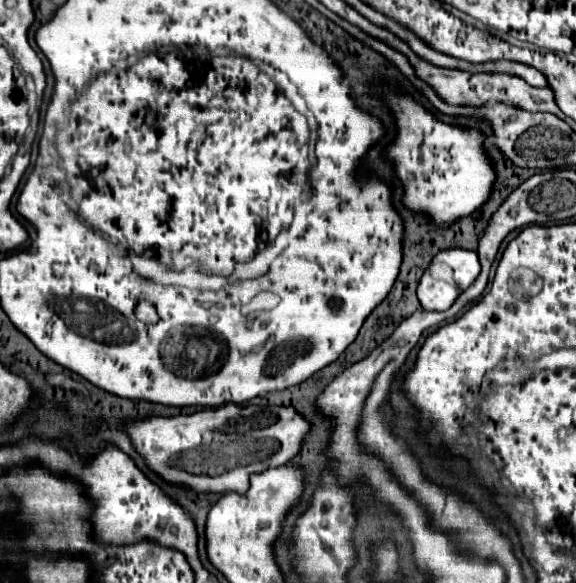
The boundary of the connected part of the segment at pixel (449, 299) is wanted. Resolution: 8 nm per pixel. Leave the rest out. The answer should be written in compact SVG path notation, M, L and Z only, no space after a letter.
M446 249L440 251L430 267L424 271L420 285L418 285L418 299L422 303L424 309L430 311L446 311L454 305L454 301L458 299L458 295L468 289L470 285L474 285L474 281L480 275L480 261L478 261L478 253L476 251L468 251L468 249Z

